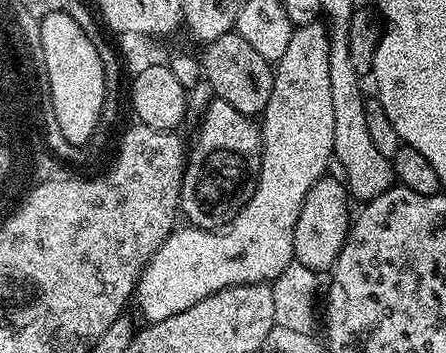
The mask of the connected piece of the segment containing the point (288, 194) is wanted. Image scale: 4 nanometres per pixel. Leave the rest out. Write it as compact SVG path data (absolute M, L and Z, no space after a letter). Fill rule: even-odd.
M321 21L312 23L302 23L296 28L291 37L291 42L287 44L287 49L283 53L283 57L275 65L273 73L273 88L271 89L271 97L267 101L263 114L259 119L261 128L261 168L257 174L257 188L255 193L249 198L245 204L241 206L241 211L232 219L226 222L225 226L215 231L204 231L202 227L192 225L178 226L163 241L163 245L159 245L159 249L149 258L145 268L141 270L141 275L137 278L137 287L135 290L135 303L137 299L137 307L141 310L141 315L145 318L146 324L158 323L159 321L167 321L167 317L175 317L175 313L183 313L183 309L191 309L191 305L195 305L195 301L203 301L203 297L211 297L211 293L219 293L228 287L238 287L239 285L247 285L248 283L267 283L272 284L275 277L279 277L279 273L283 273L283 269L287 269L287 265L294 262L293 258L293 238L295 237L295 225L299 221L299 213L301 206L305 203L307 193L311 189L311 185L315 185L315 181L319 181L326 174L325 171L331 167L333 159L333 142L335 141L335 109L331 109L331 69L329 68L329 33L326 24Z

